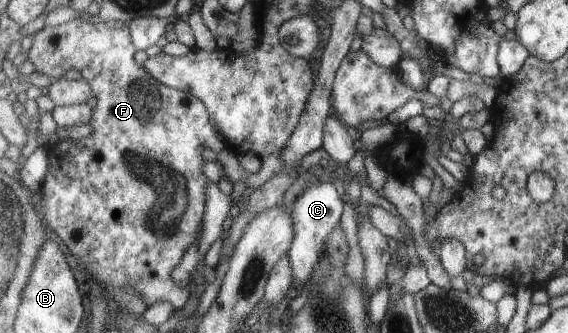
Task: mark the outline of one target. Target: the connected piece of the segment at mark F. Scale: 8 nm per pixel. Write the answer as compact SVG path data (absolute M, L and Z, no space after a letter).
M80 17L74 18L58 26L45 26L41 31L38 31L34 35L31 48L29 50L28 57L30 61L35 65L35 71L48 75L51 77L60 77L69 71L69 69L75 69L80 71L83 78L85 78L94 91L94 116L92 117L91 125L94 128L94 132L84 138L78 140L64 140L55 144L47 144L47 156L48 165L47 171L44 175L44 180L41 184L39 191L42 194L40 201L40 213L43 217L46 227L55 233L55 238L59 238L64 241L71 253L75 256L77 263L81 266L81 269L85 271L85 278L96 278L99 282L105 285L105 290L102 290L103 295L108 295L111 289L127 289L129 291L135 291L142 298L147 307L159 303L159 301L169 301L177 310L180 310L189 295L193 292L192 288L181 289L173 277L171 277L171 271L181 263L183 255L187 253L187 249L191 245L196 245L201 241L201 234L203 234L204 215L206 212L207 201L207 185L209 185L210 179L205 175L203 171L205 157L203 157L203 151L210 147L212 149L218 149L220 147L227 147L227 141L224 139L224 135L221 132L215 132L213 125L211 125L211 117L208 107L197 96L190 94L186 91L172 88L171 86L161 83L150 71L146 70L146 67L139 65L135 61L135 53L137 53L137 47L132 40L132 29L127 22L119 22L118 20L109 20L104 22L87 22Z

